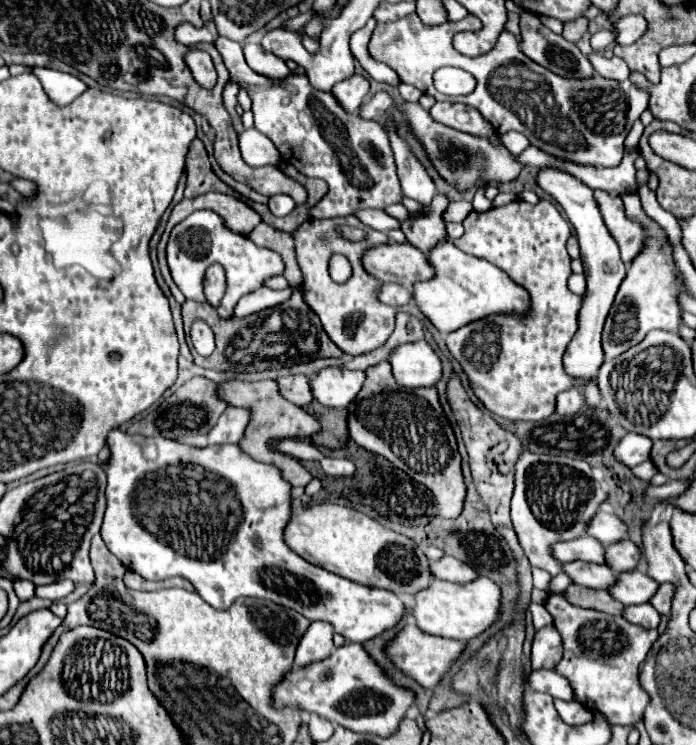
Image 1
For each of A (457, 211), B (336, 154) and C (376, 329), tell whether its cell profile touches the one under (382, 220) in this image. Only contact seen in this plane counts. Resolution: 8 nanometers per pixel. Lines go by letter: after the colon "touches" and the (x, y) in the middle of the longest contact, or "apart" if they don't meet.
A: apart
B: touches (368, 209)
C: touches (377, 229)

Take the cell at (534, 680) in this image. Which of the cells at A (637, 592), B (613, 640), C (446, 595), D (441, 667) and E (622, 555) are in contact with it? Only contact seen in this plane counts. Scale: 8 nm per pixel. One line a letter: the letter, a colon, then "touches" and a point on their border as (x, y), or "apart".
A: apart
B: touches (568, 680)
C: apart
D: apart
E: apart

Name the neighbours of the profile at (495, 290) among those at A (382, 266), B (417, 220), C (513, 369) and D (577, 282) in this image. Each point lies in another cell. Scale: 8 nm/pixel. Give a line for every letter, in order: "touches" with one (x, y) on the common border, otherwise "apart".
A: touches (434, 272)
B: touches (438, 246)
C: touches (507, 275)
D: apart

